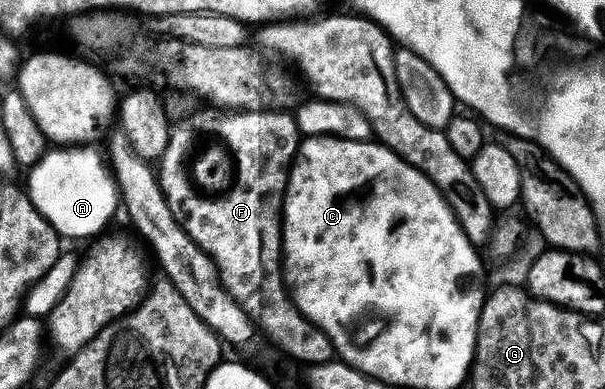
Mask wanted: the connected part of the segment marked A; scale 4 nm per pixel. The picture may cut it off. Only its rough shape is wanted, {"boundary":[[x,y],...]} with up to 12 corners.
{"boundary":[[87,147],[30,170],[30,199],[60,238],[98,238],[120,210]]}

